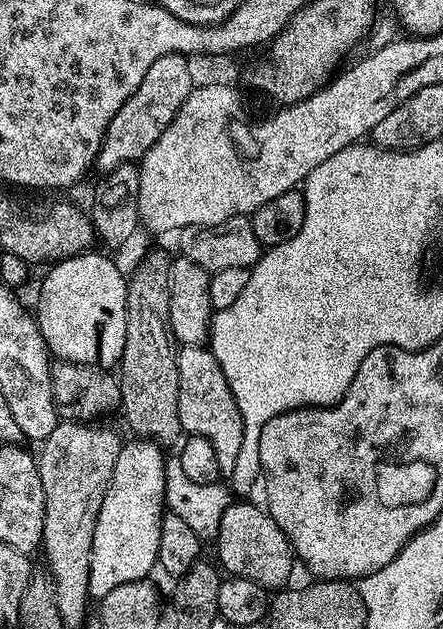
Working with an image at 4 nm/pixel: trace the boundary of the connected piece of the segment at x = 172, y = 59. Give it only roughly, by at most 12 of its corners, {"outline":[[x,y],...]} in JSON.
{"outline":[[187,56],[146,67],[112,117],[103,172],[141,160],[196,86]]}

